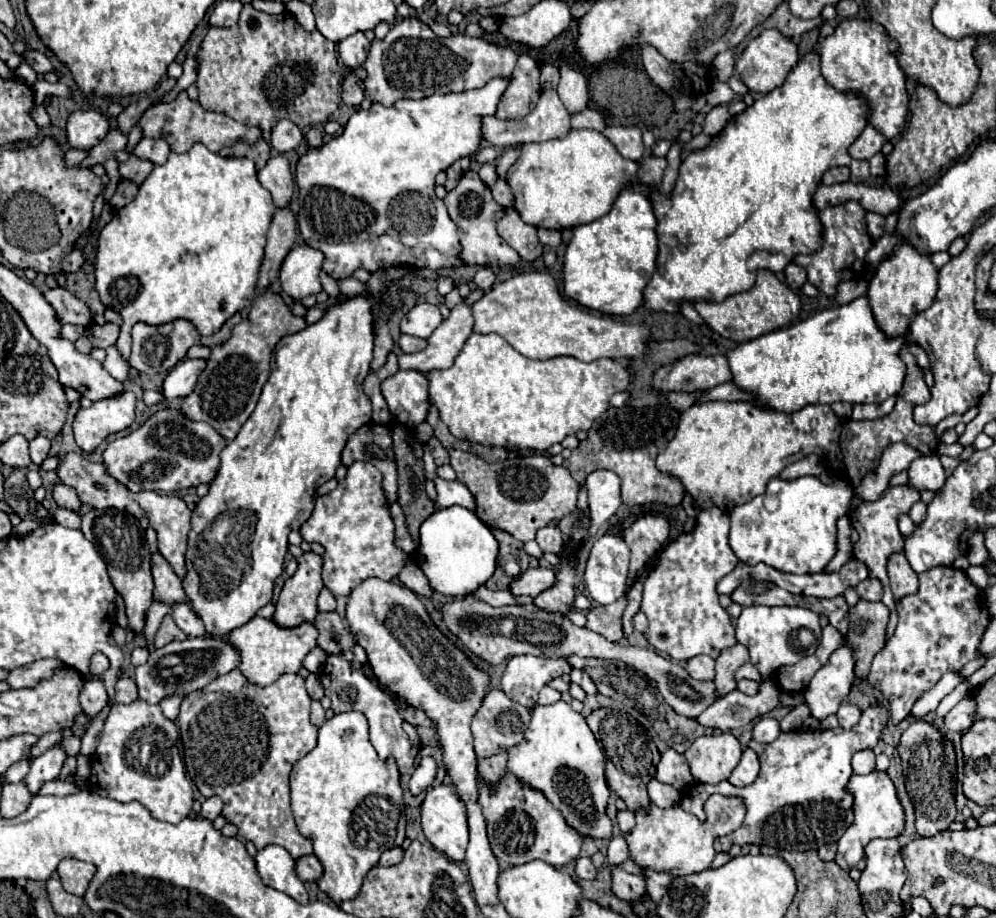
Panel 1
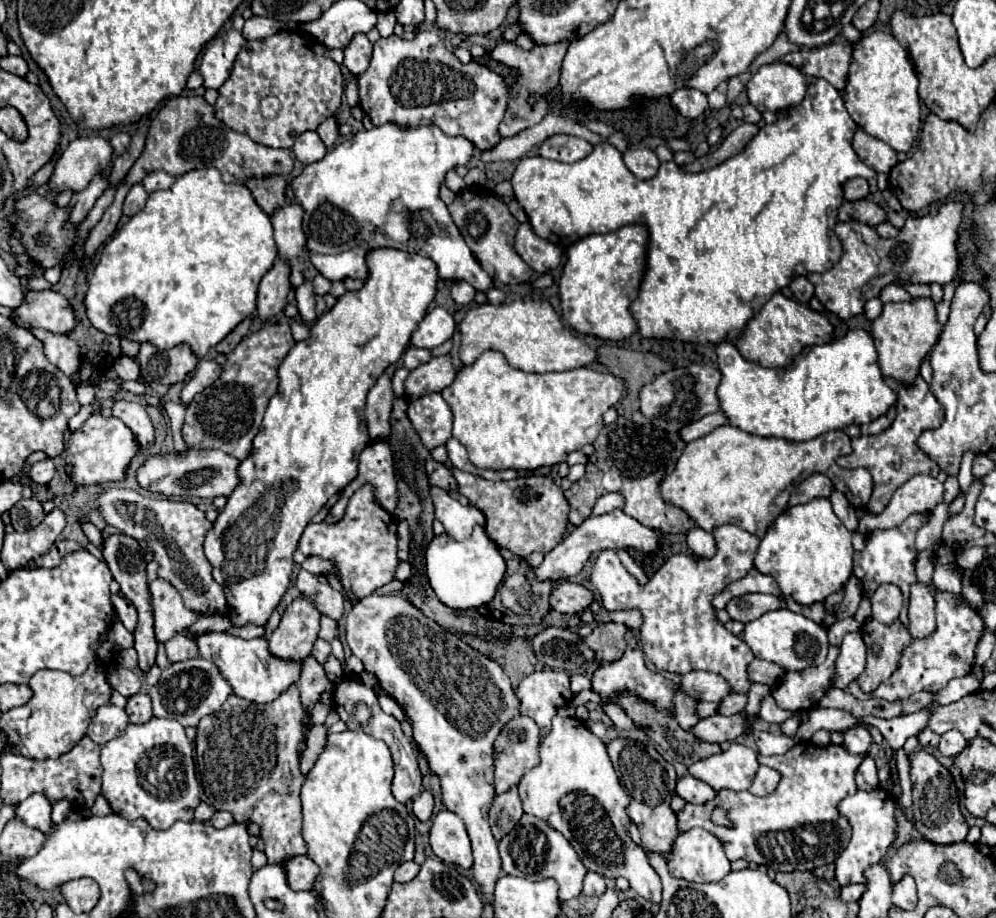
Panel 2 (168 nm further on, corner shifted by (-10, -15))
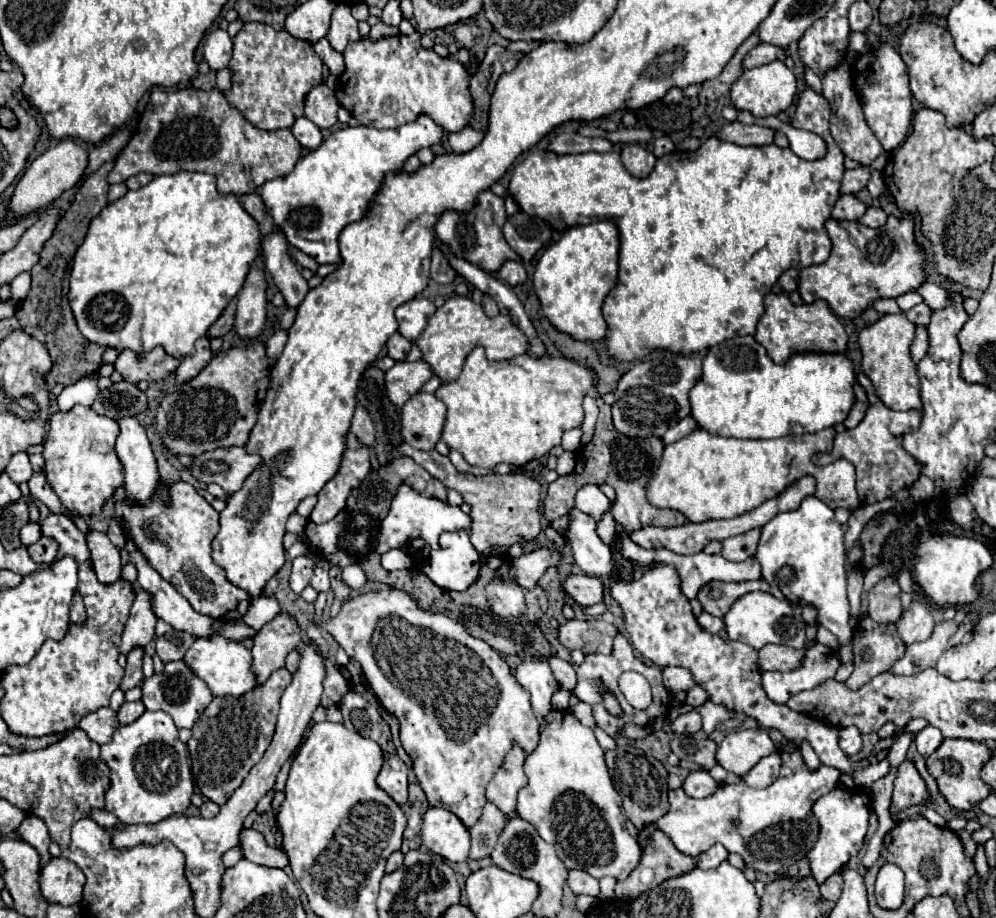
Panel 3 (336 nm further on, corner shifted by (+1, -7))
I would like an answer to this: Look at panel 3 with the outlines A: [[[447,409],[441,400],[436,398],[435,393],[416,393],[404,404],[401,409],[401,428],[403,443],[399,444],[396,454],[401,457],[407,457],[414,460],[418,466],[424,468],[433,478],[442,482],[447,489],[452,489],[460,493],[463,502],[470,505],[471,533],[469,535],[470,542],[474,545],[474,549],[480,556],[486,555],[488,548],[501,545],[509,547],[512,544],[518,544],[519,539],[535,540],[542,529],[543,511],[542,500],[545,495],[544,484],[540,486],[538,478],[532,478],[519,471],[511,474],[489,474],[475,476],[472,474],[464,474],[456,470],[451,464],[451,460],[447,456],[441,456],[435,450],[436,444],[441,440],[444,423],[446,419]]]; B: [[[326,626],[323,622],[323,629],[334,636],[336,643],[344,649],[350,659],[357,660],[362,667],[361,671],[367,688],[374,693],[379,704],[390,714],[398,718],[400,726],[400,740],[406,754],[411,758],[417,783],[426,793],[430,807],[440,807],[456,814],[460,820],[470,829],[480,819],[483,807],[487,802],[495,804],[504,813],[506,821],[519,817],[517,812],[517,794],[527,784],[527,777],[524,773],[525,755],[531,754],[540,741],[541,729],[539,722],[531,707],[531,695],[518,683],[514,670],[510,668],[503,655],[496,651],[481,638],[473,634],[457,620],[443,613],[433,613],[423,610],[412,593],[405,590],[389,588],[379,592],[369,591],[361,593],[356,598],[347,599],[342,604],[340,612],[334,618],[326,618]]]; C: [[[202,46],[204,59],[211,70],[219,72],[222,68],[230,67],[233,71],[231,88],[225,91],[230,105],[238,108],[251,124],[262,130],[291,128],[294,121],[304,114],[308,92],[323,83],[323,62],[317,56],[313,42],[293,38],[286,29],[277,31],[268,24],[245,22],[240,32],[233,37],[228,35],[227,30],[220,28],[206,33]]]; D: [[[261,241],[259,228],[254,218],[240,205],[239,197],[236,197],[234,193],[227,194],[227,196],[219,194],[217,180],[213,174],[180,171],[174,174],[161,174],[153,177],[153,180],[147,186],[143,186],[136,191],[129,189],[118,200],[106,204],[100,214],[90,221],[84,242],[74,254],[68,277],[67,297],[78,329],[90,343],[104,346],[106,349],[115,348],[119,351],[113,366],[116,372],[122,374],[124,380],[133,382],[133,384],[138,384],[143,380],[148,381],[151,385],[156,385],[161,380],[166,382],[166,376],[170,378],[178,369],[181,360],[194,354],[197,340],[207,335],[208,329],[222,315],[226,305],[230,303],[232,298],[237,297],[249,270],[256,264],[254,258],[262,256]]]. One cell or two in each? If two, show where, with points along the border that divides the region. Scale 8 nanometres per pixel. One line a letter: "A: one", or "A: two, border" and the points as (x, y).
A: two, border (403, 441), (411, 447), (434, 450)
B: two, border (525, 754), (516, 746), (509, 750), (501, 766), (486, 784), (484, 794), (487, 801)
C: two, border (233, 37), (232, 54), (228, 62), (229, 66)
D: two, border (119, 351), (127, 348), (137, 352), (150, 351), (159, 345), (168, 354), (180, 360)

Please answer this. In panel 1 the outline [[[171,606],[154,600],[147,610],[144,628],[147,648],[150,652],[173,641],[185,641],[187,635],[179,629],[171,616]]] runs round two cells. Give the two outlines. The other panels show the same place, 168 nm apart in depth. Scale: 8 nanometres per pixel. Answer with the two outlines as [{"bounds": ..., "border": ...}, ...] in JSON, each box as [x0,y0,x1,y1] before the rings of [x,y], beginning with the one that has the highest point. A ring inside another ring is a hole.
[{"bounds":[144,600,170,652],"border":[[[154,600],[147,610],[144,635],[147,640],[147,646],[145,648],[147,648],[150,652],[154,651],[156,648],[154,645],[154,637],[155,634],[157,634],[157,630],[159,630],[159,626],[161,626],[161,621],[163,620],[163,617],[170,614],[170,612],[170,605],[160,603],[157,600]]]},{"bounds":[154,614,188,648],"border":[[[168,614],[163,617],[161,626],[159,626],[157,634],[155,634],[154,645],[156,648],[160,648],[173,641],[185,641],[185,639],[188,639],[187,635],[176,625],[174,617]]]}]

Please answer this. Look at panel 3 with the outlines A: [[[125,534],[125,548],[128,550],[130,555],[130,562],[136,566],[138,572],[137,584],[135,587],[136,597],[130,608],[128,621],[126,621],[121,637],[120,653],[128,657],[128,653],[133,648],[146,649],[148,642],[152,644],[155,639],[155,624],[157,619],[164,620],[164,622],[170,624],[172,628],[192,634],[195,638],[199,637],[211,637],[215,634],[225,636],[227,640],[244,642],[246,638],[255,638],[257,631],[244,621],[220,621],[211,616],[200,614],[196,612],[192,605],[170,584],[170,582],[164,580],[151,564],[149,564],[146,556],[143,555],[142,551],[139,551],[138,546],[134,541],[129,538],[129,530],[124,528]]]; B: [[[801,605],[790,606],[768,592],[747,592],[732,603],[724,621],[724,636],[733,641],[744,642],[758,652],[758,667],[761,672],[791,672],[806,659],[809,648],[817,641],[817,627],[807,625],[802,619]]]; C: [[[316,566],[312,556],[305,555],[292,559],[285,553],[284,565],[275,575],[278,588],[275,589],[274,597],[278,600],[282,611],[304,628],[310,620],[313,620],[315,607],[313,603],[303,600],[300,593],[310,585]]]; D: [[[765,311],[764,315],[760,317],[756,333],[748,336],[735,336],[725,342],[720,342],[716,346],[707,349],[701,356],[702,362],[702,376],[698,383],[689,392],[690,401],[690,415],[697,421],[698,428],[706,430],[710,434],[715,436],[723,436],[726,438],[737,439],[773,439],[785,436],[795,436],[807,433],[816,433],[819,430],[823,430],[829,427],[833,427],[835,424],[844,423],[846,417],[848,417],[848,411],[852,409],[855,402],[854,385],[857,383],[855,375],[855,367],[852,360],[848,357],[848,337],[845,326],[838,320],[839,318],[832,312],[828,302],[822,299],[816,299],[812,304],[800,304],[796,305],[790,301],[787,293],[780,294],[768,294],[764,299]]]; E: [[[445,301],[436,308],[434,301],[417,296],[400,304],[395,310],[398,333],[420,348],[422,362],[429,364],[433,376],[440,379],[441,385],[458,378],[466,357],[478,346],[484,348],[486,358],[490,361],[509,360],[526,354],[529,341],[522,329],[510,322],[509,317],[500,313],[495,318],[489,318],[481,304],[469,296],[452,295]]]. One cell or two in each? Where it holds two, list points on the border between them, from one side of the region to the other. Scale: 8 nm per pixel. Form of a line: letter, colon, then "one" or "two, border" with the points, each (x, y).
A: two, border (136, 586), (141, 587), (149, 595), (151, 611), (157, 618)
B: two, border (807, 625), (804, 631), (804, 641), (800, 647), (767, 643), (757, 650)
C: two, border (293, 559), (288, 584), (299, 595)
D: two, border (752, 335), (775, 363), (783, 363), (795, 352), (846, 353)
E: two, border (437, 308), (428, 319), (426, 327), (413, 343)

